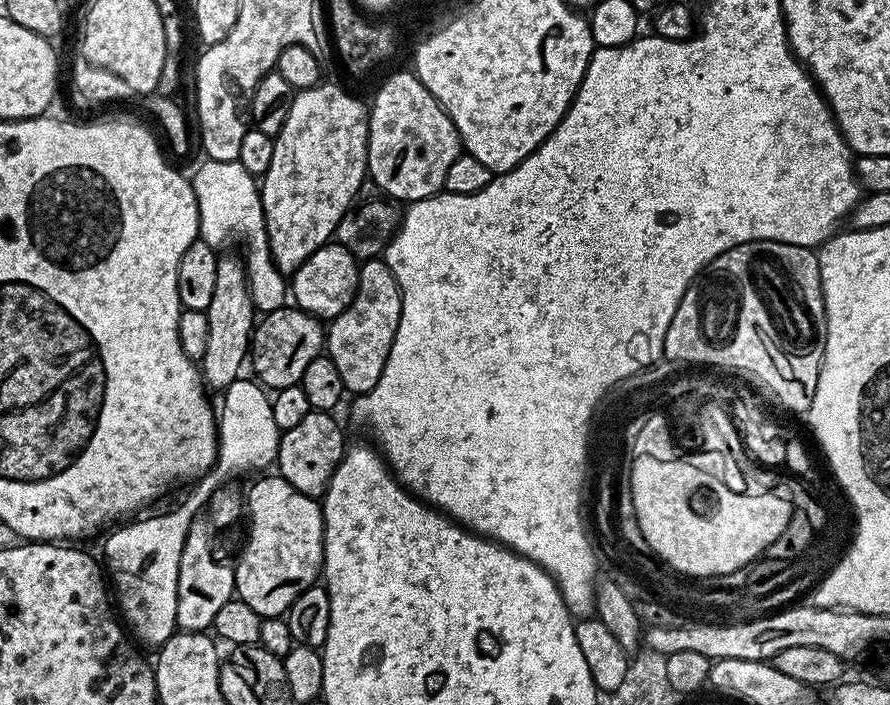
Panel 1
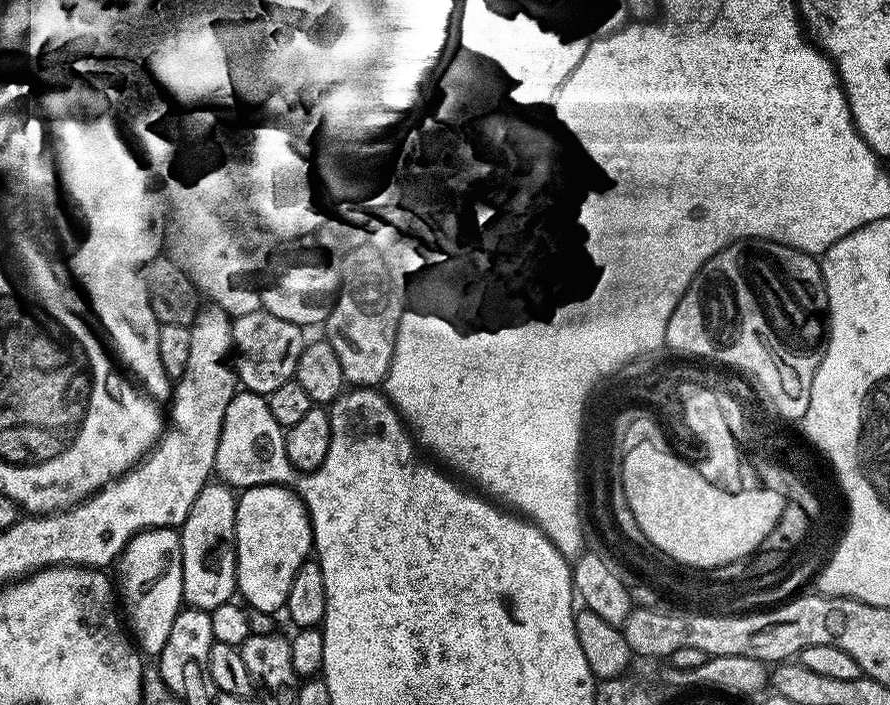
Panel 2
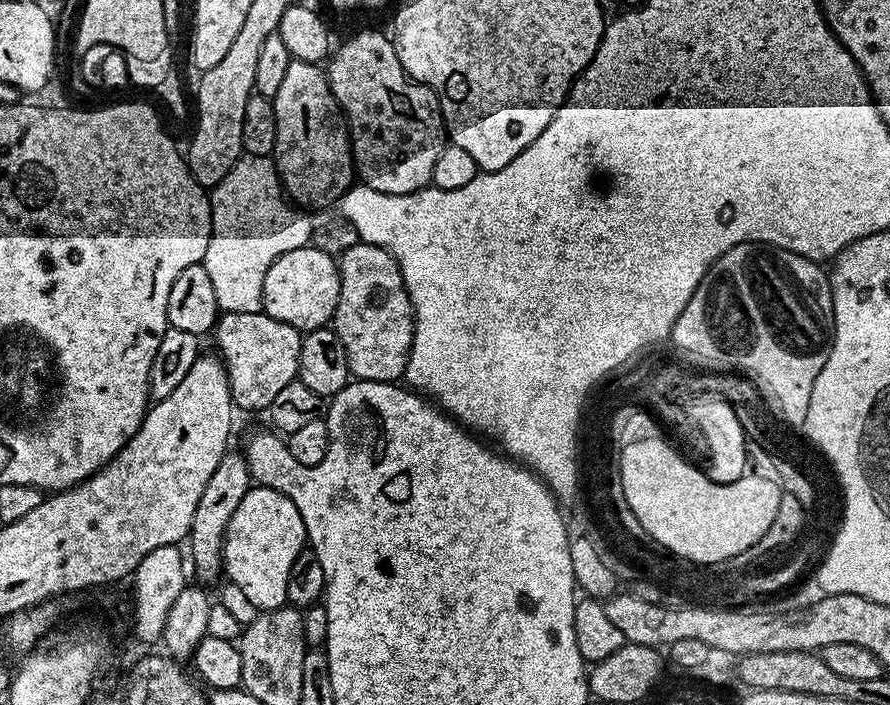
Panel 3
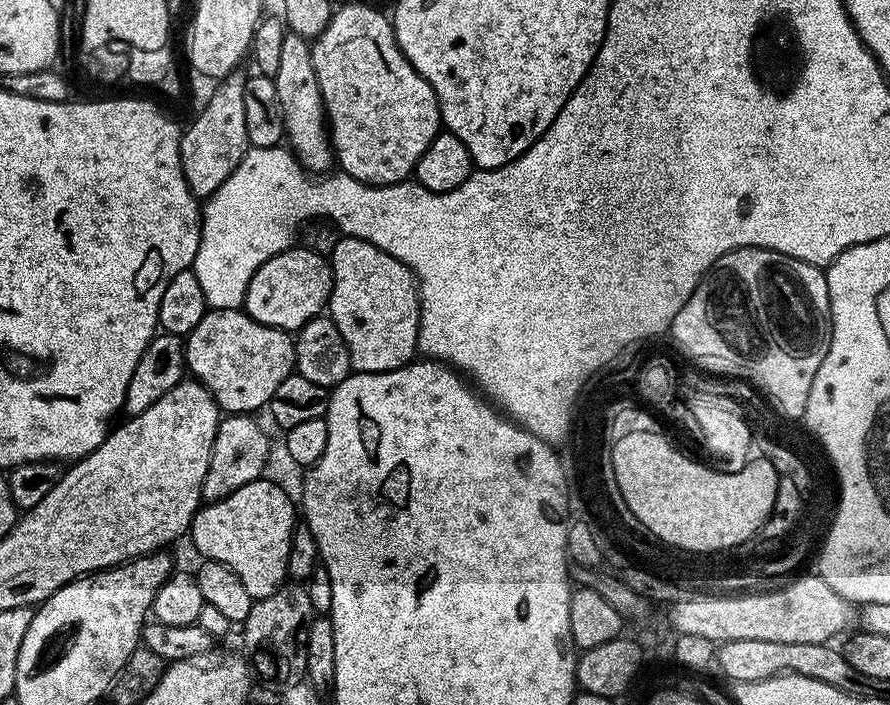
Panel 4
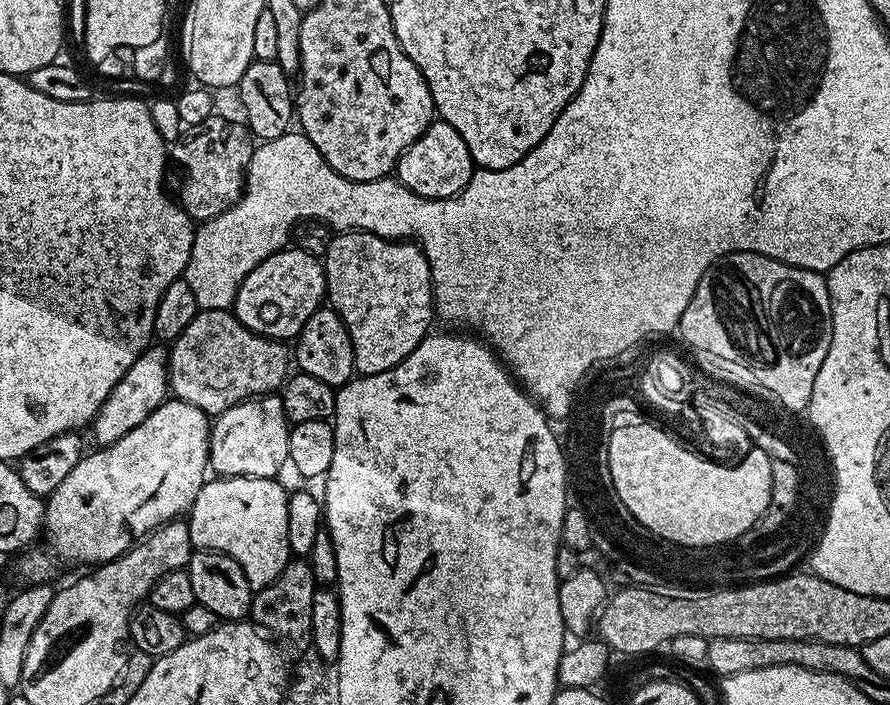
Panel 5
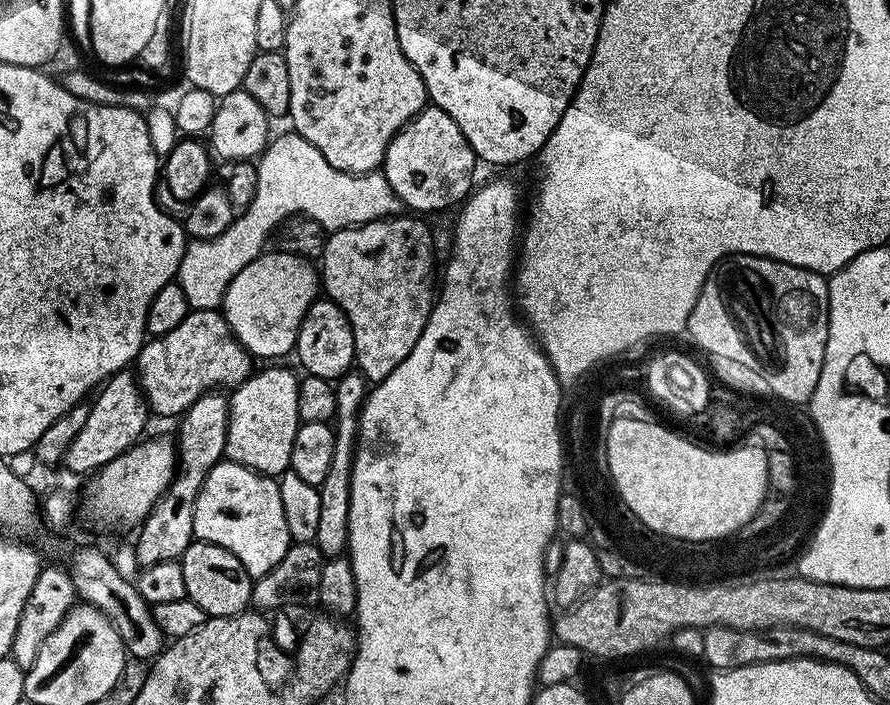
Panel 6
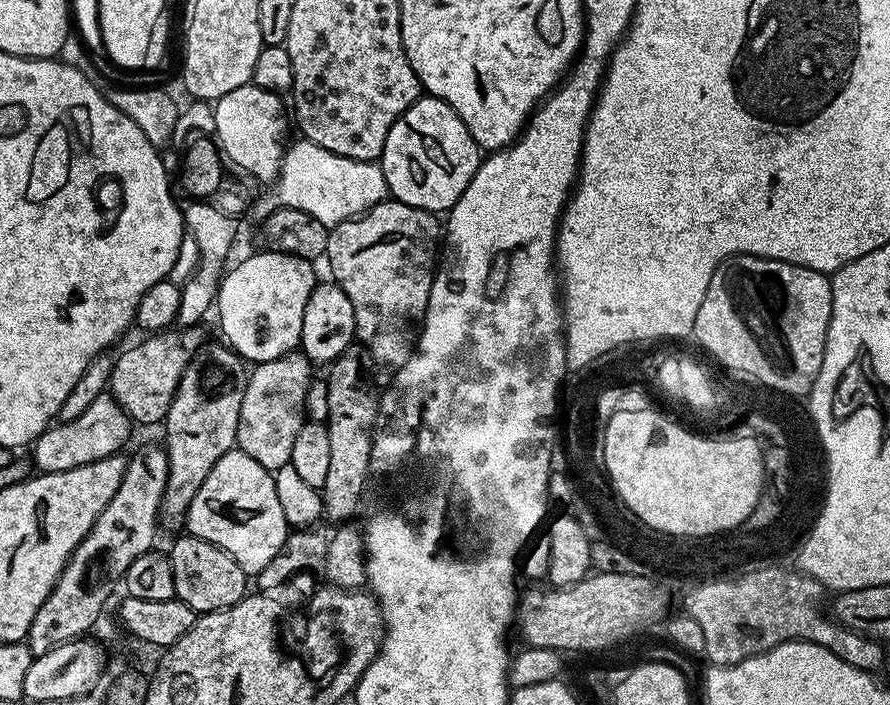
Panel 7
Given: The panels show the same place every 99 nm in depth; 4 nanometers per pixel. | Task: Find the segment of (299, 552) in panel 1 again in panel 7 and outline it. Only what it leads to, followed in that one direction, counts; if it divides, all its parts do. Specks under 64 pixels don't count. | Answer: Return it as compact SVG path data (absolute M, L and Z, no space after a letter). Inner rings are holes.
M239 450L227 452L218 458L206 482L202 482L202 490L194 494L186 521L187 531L230 554L245 574L266 570L274 554L282 550L290 531L278 502L278 490L274 490L275 481L275 475L258 466L250 454Z

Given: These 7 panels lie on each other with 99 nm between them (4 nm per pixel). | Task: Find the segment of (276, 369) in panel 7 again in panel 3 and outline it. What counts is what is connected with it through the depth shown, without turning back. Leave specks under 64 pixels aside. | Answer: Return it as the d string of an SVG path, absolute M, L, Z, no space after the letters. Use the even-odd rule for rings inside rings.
M225 454L218 462L214 474L210 474L210 482L206 482L206 490L202 490L202 498L192 519L190 541L192 540L192 560L196 563L196 572L204 580L212 580L216 575L221 575L228 520L242 502L244 495L248 493L249 487L250 473L247 459L243 455Z

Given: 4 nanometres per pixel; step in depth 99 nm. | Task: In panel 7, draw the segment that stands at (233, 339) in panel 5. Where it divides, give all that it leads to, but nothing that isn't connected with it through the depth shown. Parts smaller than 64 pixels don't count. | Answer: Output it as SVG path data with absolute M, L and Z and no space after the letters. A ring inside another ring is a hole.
M203 327L180 328L179 330L159 331L145 335L141 344L125 350L115 357L116 365L108 383L111 396L125 412L130 421L140 424L159 425L174 402L178 382L186 366L206 343Z

